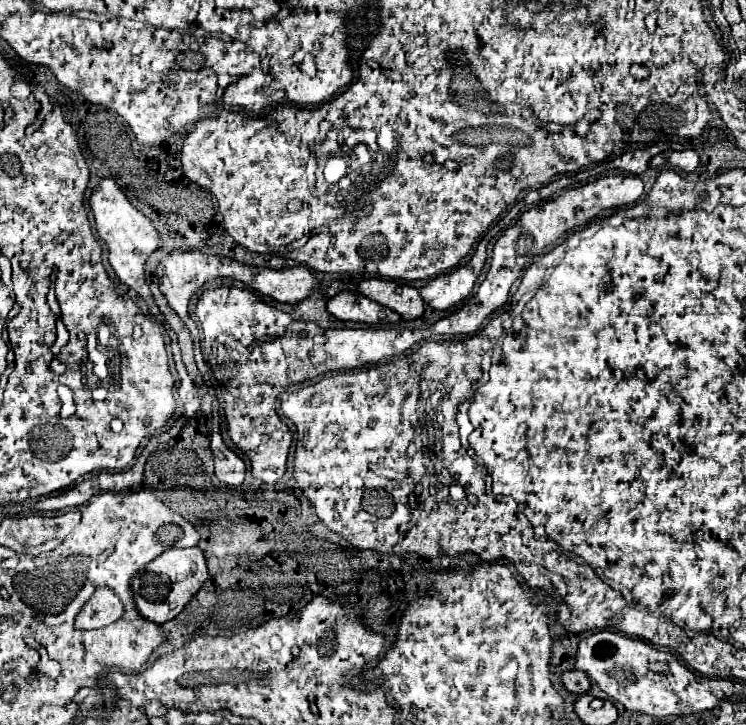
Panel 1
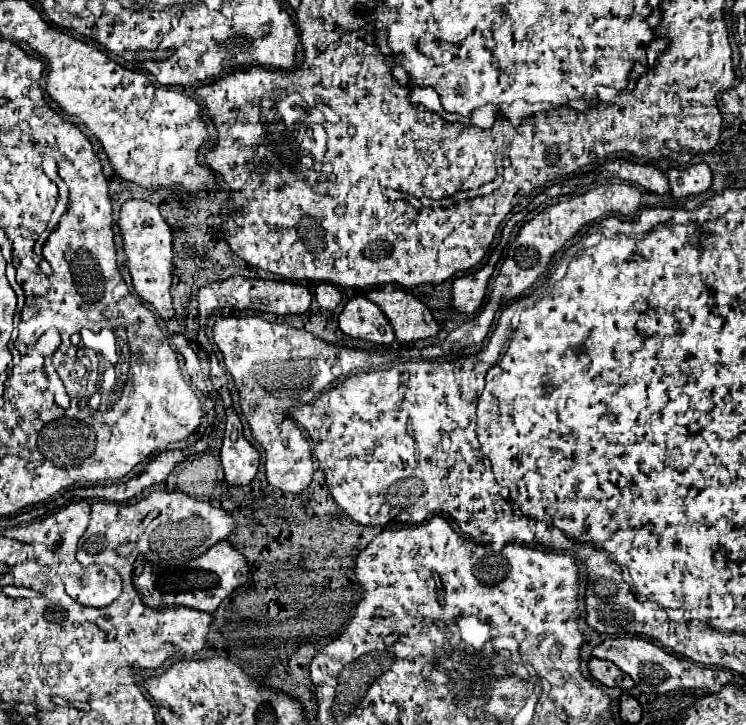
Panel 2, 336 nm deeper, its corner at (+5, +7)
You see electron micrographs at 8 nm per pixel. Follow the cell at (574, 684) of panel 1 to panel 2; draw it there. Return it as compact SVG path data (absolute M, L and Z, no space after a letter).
M591 658L589 662L589 670L591 674L603 684L603 686L615 686L615 688L621 688L621 690L631 690L635 684L633 680L621 672L613 662L609 660L601 660L601 658Z

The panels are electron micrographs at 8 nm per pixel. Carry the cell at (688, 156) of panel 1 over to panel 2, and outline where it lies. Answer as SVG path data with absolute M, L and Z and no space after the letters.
M697 164L687 170L669 170L667 176L675 198L705 194L711 188L711 170L707 164Z

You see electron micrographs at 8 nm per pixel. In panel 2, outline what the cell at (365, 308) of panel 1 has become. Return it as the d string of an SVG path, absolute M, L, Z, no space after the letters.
M357 296L347 302L339 316L339 328L351 338L373 344L391 344L395 340L393 328L381 308L377 308L377 304L365 296Z

